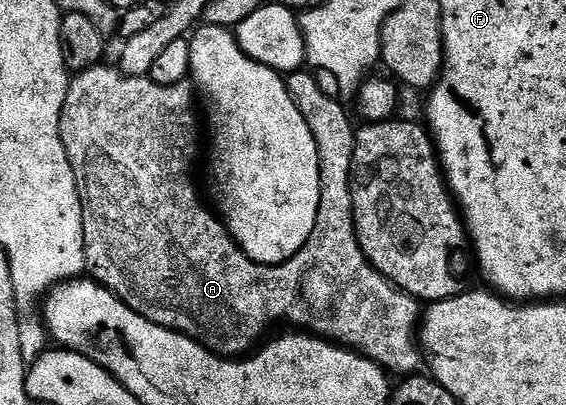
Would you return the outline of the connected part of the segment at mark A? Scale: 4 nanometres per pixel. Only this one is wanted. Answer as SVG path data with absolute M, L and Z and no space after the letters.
M98 66L88 68L76 73L69 81L67 98L63 102L63 114L59 122L59 134L63 138L63 150L67 150L67 158L75 170L75 182L81 199L81 213L83 214L83 238L85 239L85 266L88 275L97 283L101 284L109 292L113 292L135 314L147 318L164 328L174 328L192 340L198 340L212 352L226 358L241 358L252 353L258 347L261 335L272 326L276 320L289 319L290 325L301 330L308 330L314 336L320 336L340 344L353 351L361 353L369 360L381 365L386 372L396 374L398 377L408 378L420 373L423 368L423 353L419 343L419 325L423 315L422 301L417 300L411 294L396 288L395 285L363 254L363 250L357 241L357 231L353 221L353 203L351 202L351 162L353 161L353 137L355 135L355 124L349 121L345 108L340 104L342 101L336 95L328 96L326 85L317 81L316 75L309 70L298 70L288 73L287 83L289 93L299 106L299 114L307 122L307 126L313 130L313 137L317 139L317 153L321 159L321 201L319 202L319 214L315 222L315 230L311 230L311 238L283 264L257 264L246 254L233 240L233 235L226 228L224 220L217 215L216 211L208 203L201 201L197 193L197 184L193 181L193 167L197 164L197 112L193 109L193 96L195 100L195 88L188 79L181 80L177 84L156 84L154 80L143 76L127 76L120 67L105 68Z

